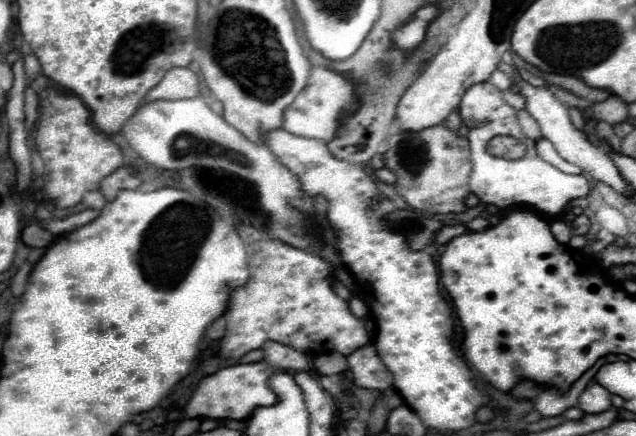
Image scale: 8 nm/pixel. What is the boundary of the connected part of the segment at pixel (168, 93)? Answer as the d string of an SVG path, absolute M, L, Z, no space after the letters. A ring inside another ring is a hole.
M170 69L164 79L150 89L150 93L144 97L144 103L150 101L178 101L178 99L188 99L200 95L200 83L198 75L190 69Z

